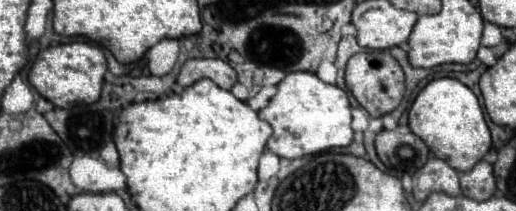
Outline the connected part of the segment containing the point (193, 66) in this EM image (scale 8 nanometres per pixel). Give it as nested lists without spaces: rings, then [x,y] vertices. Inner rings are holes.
[[[188,59],[178,75],[182,87],[190,87],[200,79],[212,79],[222,89],[232,89],[238,81],[236,71],[222,59]]]

